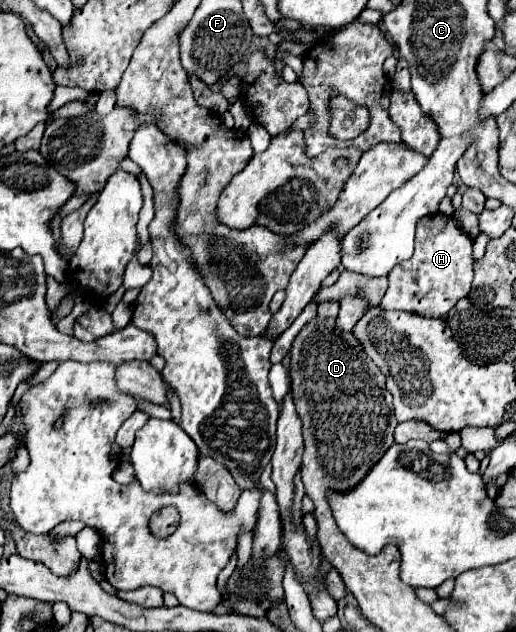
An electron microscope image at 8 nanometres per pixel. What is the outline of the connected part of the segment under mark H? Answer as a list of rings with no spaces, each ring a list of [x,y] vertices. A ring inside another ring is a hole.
[[[442,212],[426,216],[416,226],[412,258],[394,266],[388,274],[388,290],[382,298],[382,308],[442,318],[454,308],[458,298],[464,298],[470,292],[473,264],[472,240],[458,228],[454,218],[444,216]]]

